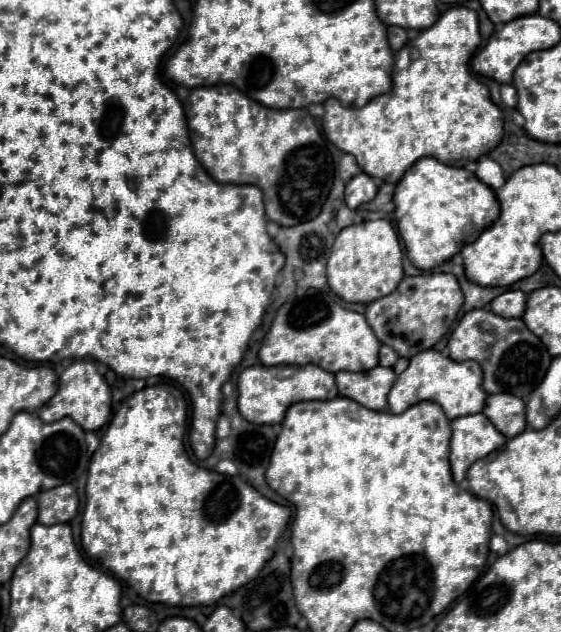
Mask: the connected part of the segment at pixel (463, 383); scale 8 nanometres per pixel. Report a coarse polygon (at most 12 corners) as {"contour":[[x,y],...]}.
{"contour":[[437,350],[415,354],[389,412],[431,400],[449,420],[483,410],[483,370]]}

